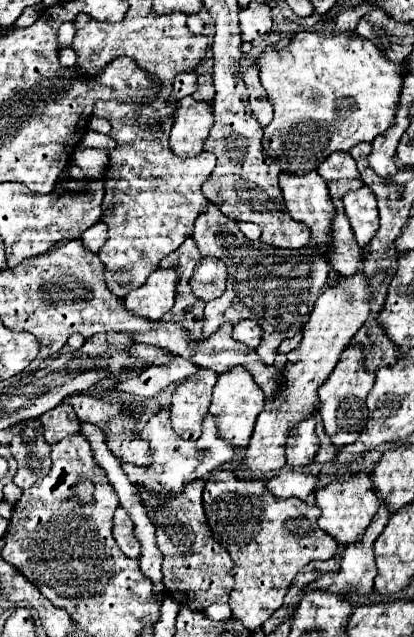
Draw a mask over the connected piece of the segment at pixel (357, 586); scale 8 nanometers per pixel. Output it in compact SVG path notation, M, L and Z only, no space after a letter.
M381 506L377 510L377 514L373 516L371 524L367 526L361 542L351 544L345 548L343 558L341 558L341 568L337 572L331 574L323 574L323 578L315 580L311 586L303 588L303 594L309 594L313 590L323 590L323 592L331 592L331 594L341 594L341 596L349 596L349 594L357 594L357 596L369 596L373 592L373 578L377 576L377 566L375 566L375 554L373 554L373 542L377 540L377 536L383 532L383 528L387 526L389 520L389 510L385 506Z

